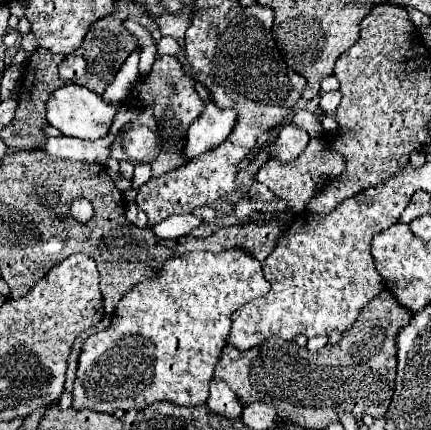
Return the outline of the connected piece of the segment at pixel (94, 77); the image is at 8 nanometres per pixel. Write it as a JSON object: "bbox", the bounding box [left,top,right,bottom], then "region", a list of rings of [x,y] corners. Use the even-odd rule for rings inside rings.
{"bbox":[76,17,138,95],"region":[[[104,17],[104,19],[98,19],[94,27],[90,27],[90,31],[86,33],[86,39],[82,43],[80,49],[76,49],[76,55],[84,57],[86,63],[88,63],[88,71],[82,79],[78,79],[78,85],[84,85],[88,87],[90,91],[94,91],[96,95],[102,95],[104,89],[114,81],[118,69],[122,67],[124,59],[138,47],[136,39],[126,31],[124,23],[120,17]]]}

